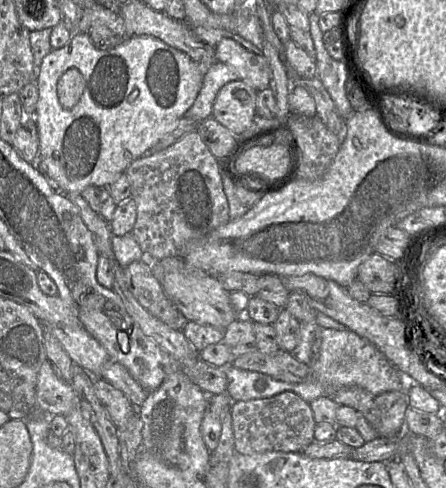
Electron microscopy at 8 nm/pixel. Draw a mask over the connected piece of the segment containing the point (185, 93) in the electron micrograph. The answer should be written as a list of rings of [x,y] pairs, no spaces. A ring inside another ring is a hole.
[[[73,33],[64,47],[52,49],[44,57],[36,78],[38,99],[34,119],[39,139],[36,166],[64,194],[81,194],[89,186],[108,188],[132,162],[175,129],[198,96],[205,70],[186,53],[153,36],[131,36],[119,46],[100,50],[87,34]],[[71,68],[80,71],[86,85],[79,102],[67,109],[59,102],[57,83]]]

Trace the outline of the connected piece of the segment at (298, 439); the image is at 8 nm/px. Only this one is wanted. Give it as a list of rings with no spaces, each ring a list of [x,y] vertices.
[[[292,392],[256,400],[235,401],[231,407],[234,448],[240,454],[300,452],[314,441],[316,423],[309,403]]]

